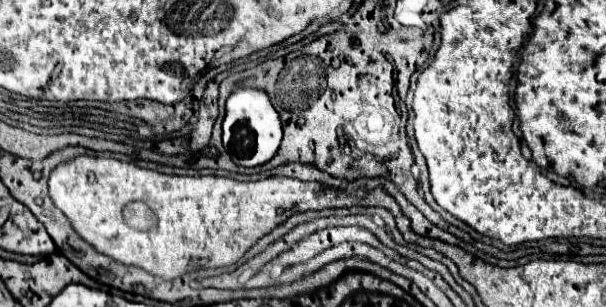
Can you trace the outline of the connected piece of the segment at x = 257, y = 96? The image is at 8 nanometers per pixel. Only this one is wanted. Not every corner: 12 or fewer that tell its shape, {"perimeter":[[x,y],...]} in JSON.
{"perimeter":[[268,95],[226,101],[224,149],[240,167],[268,163],[282,123]]}

